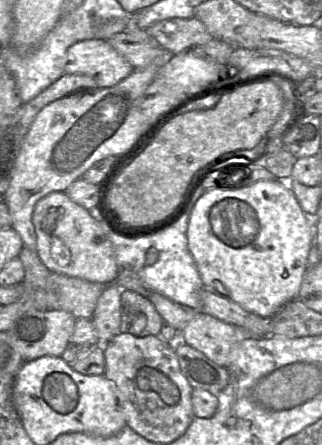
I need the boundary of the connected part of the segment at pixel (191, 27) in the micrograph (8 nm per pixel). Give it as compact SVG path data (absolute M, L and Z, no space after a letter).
M173 18L156 22L145 29L160 47L173 55L202 47L212 41L213 36L197 18Z

